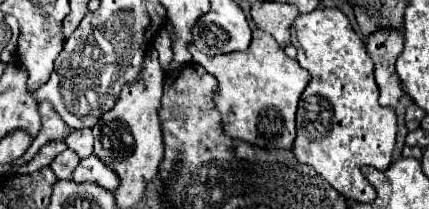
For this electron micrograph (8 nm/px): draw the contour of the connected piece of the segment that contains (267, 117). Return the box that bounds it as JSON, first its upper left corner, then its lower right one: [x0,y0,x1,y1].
[188,34,310,150]

